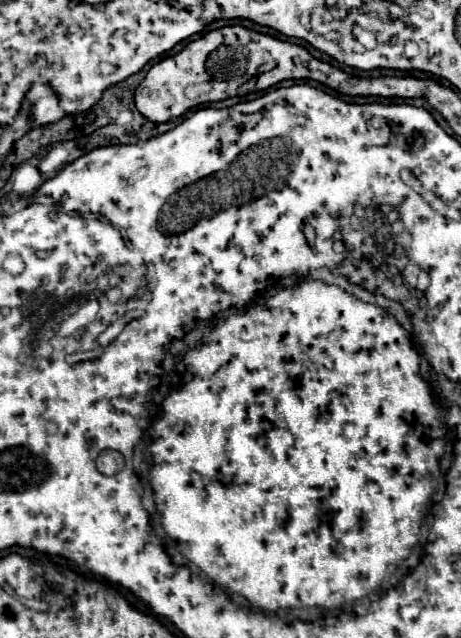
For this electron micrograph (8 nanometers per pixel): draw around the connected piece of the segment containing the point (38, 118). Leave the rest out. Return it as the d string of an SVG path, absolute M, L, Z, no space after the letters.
M43 97L43 99L39 99L39 103L37 103L39 107L33 107L30 111L30 120L31 126L39 127L39 125L49 125L49 123L53 123L55 119L59 121L63 115L67 115L67 111L65 109L61 109L59 111L59 107L63 107L55 97Z

